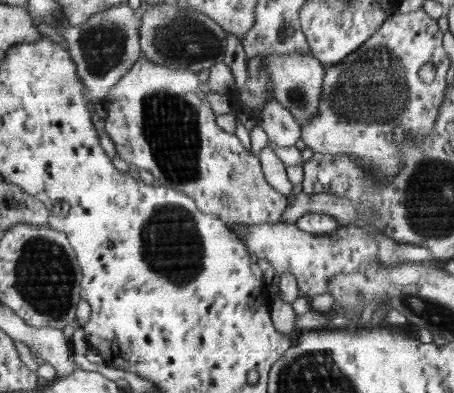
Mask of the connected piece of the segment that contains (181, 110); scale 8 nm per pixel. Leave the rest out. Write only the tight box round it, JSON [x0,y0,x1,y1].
[105,57,289,225]

